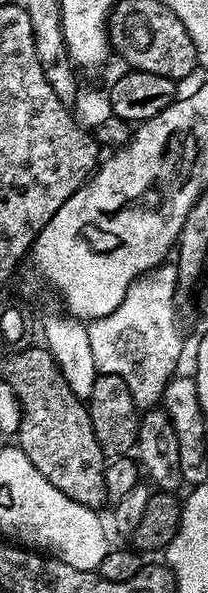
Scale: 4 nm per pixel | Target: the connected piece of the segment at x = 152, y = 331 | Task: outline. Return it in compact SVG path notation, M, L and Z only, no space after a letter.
M177 266L155 267L134 280L117 309L93 320L88 327L99 372L103 375L119 375L129 385L132 401L139 409L157 408L166 391L166 384L175 378L179 370L182 331L178 328L178 311L174 308L178 291Z

